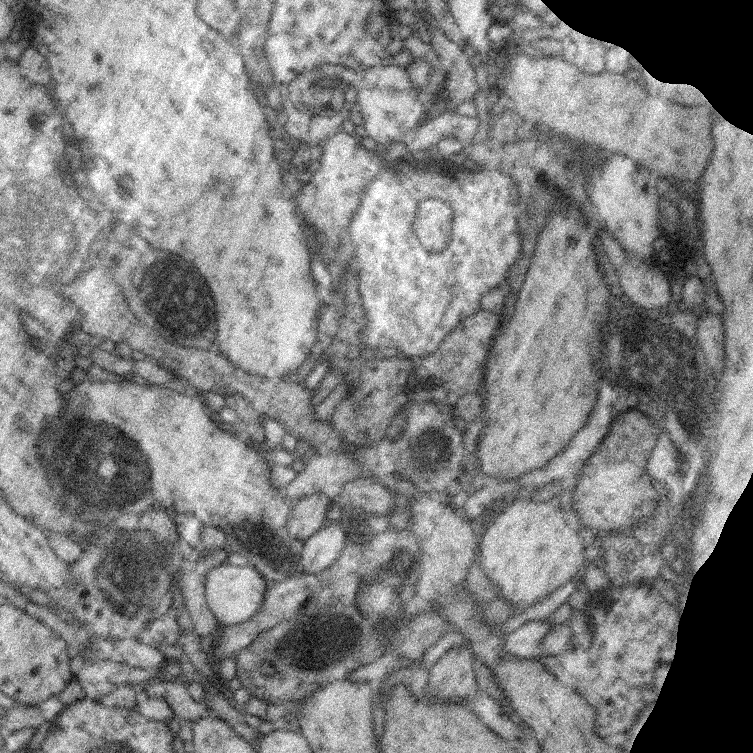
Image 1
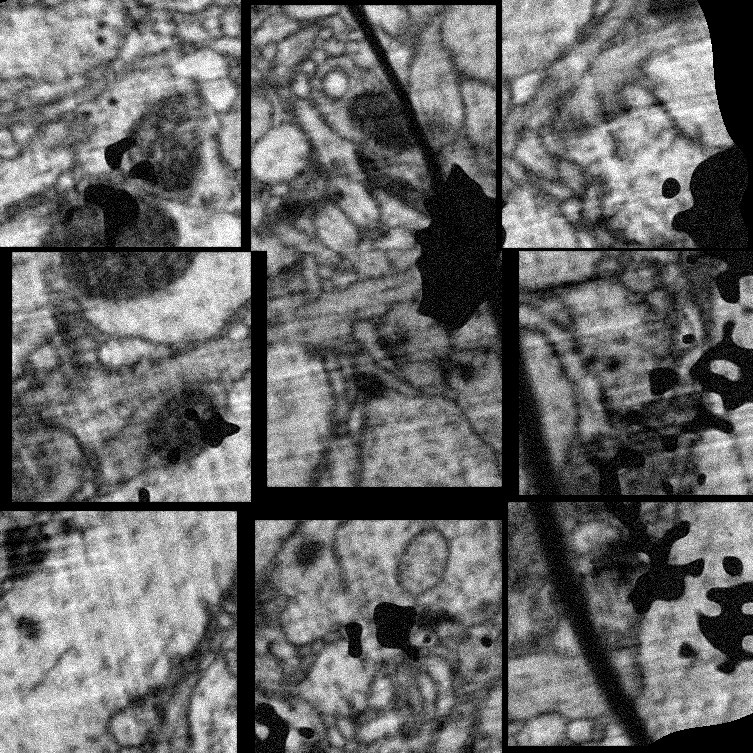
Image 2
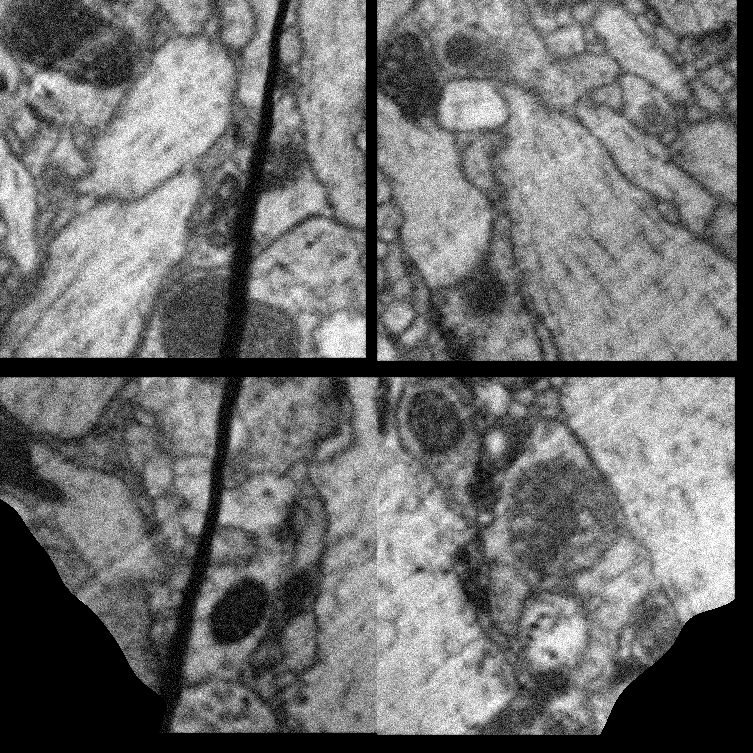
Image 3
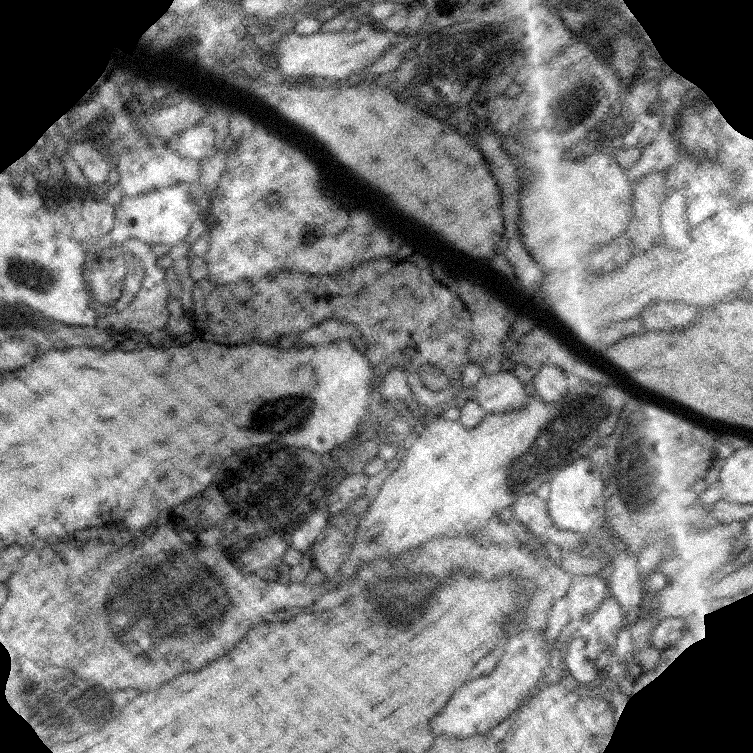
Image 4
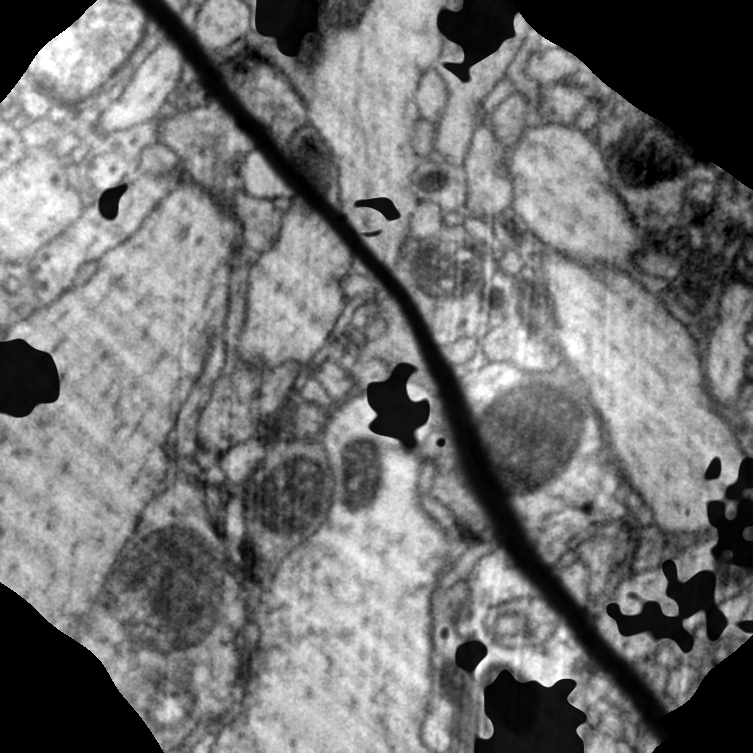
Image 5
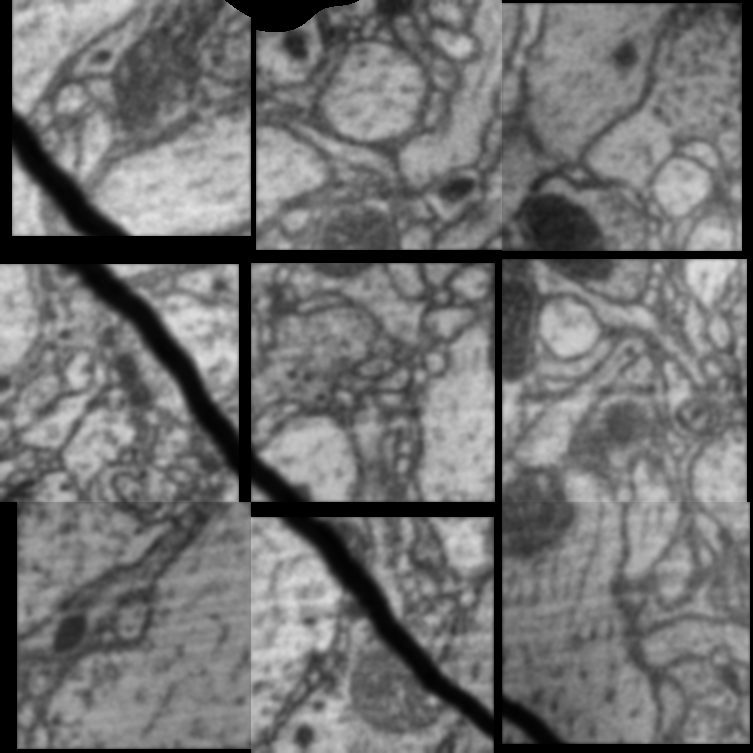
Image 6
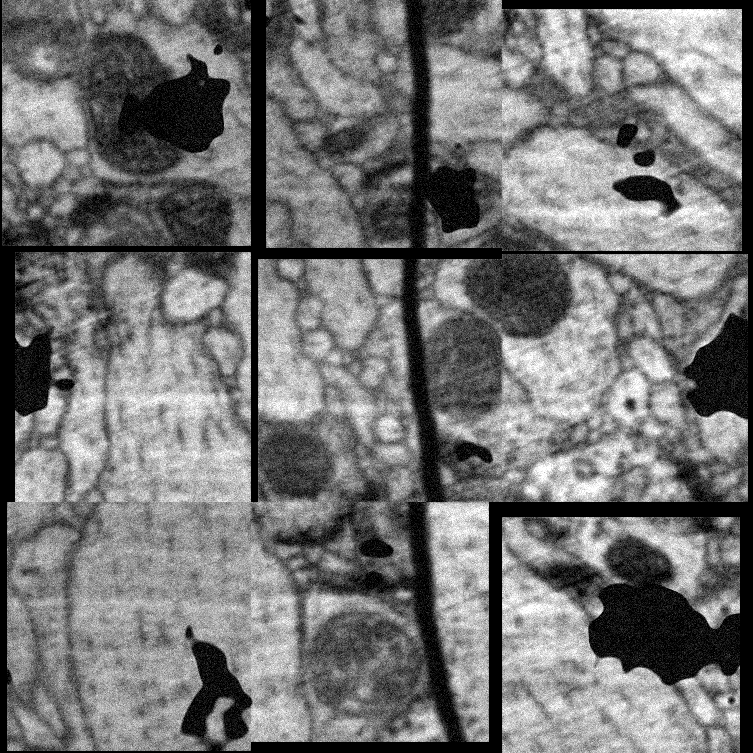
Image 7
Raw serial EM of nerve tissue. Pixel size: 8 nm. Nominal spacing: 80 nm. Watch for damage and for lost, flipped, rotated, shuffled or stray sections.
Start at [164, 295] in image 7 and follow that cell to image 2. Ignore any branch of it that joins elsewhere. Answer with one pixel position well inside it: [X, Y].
[279, 156]

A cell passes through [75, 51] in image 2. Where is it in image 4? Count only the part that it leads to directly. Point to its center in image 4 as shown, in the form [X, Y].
[552, 746]

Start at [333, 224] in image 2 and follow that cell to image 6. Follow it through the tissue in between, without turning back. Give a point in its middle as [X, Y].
[445, 323]

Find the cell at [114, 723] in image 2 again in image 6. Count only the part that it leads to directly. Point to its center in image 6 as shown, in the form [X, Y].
[132, 617]

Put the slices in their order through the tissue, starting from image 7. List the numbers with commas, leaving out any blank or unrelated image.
7, 3, 5, 4, 6, 1, 2

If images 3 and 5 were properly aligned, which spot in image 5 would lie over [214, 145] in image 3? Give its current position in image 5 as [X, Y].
[543, 239]

